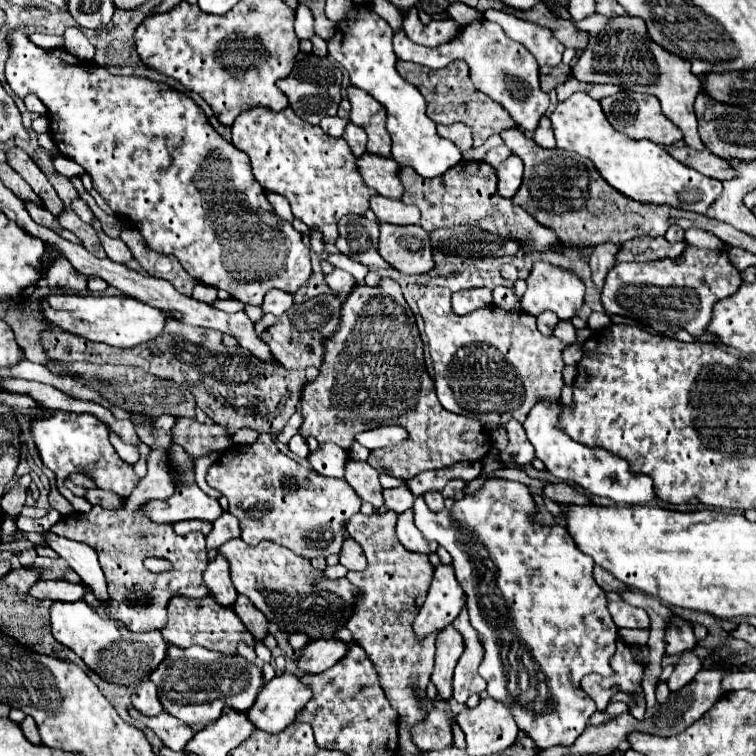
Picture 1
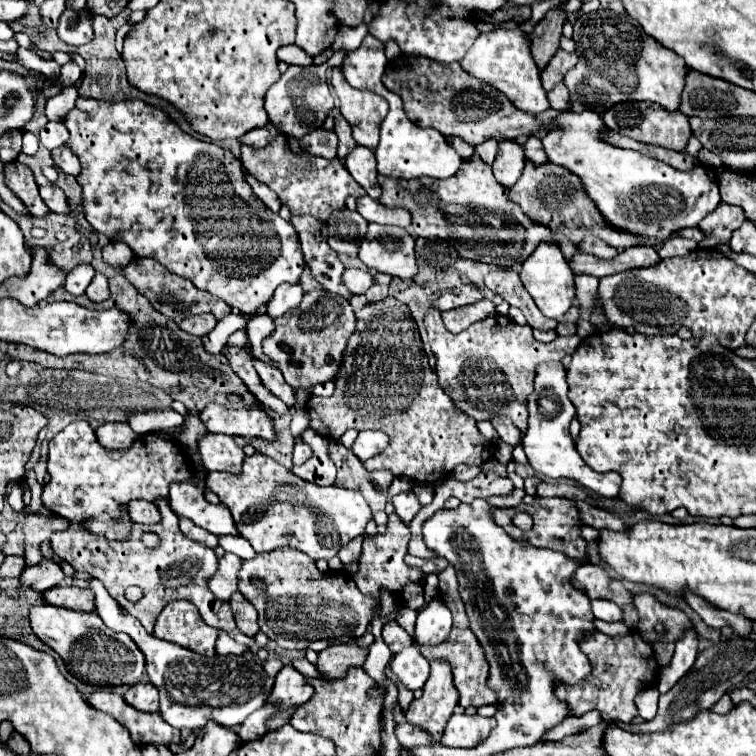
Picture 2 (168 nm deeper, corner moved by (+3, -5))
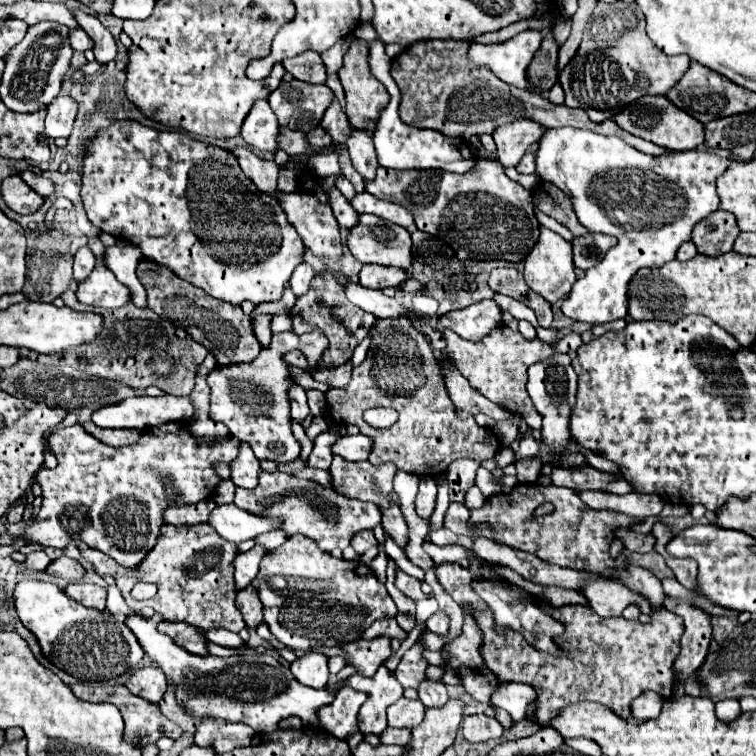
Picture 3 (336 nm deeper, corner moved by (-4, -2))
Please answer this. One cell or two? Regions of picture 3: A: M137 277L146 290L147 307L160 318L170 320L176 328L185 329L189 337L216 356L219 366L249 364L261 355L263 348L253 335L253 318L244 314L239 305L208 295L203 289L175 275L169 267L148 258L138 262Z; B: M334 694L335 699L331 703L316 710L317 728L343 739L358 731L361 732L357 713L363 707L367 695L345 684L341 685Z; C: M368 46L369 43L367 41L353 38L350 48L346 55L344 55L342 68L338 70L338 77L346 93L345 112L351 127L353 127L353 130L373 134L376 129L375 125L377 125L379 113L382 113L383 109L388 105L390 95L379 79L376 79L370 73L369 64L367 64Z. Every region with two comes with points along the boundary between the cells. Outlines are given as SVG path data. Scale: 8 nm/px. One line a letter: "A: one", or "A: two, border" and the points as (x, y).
A: one
B: one
C: one

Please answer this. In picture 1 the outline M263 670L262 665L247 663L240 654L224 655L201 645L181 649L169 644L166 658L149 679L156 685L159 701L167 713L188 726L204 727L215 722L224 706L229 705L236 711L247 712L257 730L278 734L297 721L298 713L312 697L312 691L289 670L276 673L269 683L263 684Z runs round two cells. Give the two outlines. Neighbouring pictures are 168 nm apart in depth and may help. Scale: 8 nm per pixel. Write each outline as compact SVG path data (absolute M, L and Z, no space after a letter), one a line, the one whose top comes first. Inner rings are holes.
M169 644L166 658L149 679L156 685L159 701L169 715L188 726L204 727L222 715L224 706L248 712L263 687L263 670L262 665L247 663L240 654L224 655L201 645L181 649Z
M285 670L263 684L256 702L247 712L248 718L257 730L278 734L297 721L298 713L311 697L310 688L305 687L297 675Z

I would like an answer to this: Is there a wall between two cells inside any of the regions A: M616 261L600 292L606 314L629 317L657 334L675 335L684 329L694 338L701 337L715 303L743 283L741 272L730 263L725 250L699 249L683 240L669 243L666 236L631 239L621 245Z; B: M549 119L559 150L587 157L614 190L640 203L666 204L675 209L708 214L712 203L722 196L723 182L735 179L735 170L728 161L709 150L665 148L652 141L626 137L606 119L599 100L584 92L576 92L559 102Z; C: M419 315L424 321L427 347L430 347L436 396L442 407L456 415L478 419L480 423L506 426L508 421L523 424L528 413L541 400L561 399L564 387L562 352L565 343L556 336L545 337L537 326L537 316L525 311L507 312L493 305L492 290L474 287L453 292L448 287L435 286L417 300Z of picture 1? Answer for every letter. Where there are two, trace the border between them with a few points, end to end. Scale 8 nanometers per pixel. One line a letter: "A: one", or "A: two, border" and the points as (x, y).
A: two, border (687, 246), (675, 257), (663, 257), (648, 261), (617, 262)
B: two, border (667, 148), (677, 160), (707, 176), (718, 178), (722, 182)
C: two, border (453, 292), (450, 301), (451, 308), (456, 314), (465, 314), (482, 306), (492, 304)

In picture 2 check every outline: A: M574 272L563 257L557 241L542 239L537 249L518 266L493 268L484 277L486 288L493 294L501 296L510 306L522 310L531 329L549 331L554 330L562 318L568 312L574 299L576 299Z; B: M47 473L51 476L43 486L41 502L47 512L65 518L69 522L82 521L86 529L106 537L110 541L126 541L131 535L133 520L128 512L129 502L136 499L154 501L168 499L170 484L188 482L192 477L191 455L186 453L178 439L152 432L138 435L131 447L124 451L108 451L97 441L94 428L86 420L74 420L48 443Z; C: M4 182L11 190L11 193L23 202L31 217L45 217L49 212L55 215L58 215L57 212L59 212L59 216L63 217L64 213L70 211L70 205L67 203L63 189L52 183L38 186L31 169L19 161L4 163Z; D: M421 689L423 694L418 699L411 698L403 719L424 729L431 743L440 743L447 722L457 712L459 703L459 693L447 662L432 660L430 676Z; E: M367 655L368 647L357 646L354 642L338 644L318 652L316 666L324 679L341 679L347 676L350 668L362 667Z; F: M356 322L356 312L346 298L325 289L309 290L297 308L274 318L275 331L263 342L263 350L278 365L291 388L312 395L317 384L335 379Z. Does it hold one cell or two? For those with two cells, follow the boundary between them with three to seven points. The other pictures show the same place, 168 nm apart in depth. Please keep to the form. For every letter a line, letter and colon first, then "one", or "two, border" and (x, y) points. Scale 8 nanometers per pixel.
A: two, border (518, 270), (520, 282), (535, 306), (547, 317), (558, 320)
B: one
C: two, border (38, 186), (38, 195), (50, 211)
D: one
E: one
F: one

